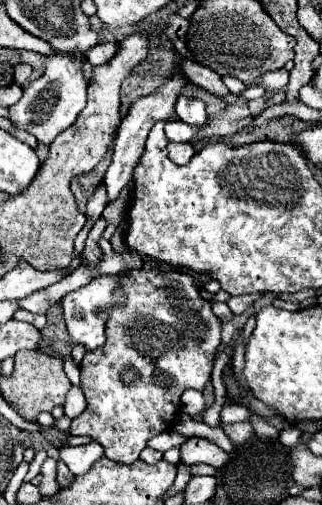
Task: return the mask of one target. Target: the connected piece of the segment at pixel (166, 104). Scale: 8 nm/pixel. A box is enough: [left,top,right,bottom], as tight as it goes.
[103,57,187,203]

